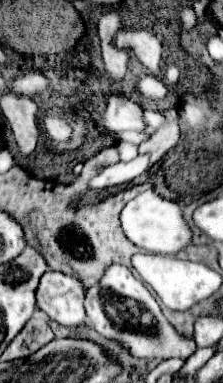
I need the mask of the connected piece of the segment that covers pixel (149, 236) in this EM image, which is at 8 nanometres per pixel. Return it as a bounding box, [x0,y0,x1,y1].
[120,191,192,255]

